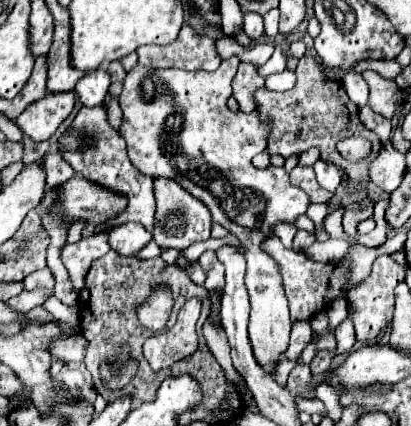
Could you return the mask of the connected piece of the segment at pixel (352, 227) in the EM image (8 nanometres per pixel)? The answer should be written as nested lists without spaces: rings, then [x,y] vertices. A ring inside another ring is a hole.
[[[374,202],[368,204],[366,208],[360,208],[360,210],[344,208],[344,214],[342,214],[344,232],[346,232],[350,238],[356,238],[356,236],[358,236],[358,224],[360,224],[360,220],[370,218],[370,216],[372,216],[372,210],[374,210]]]

